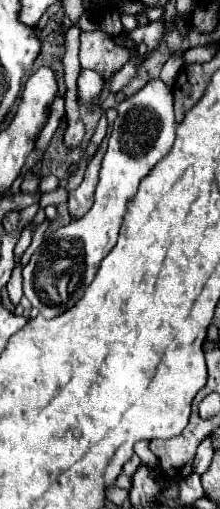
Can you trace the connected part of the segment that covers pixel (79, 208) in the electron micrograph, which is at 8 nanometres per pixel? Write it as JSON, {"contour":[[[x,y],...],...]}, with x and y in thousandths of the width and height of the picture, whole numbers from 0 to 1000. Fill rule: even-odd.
{"contour":[[[482,273],[445,289],[436,305],[409,312],[391,340],[382,340],[382,356],[364,360],[364,367],[345,367],[336,375],[309,379],[309,415],[318,415],[327,430],[364,430],[418,407],[427,371],[436,371],[436,360],[445,360],[445,328],[455,328],[455,316],[473,308],[473,297],[482,297]]]}

